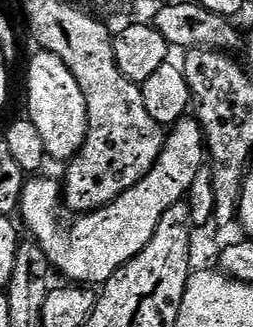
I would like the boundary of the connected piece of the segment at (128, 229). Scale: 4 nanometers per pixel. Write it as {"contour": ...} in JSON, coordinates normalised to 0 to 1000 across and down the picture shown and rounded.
{"contour":[[[735,358],[715,364],[692,379],[680,379],[664,391],[660,410],[652,416],[652,440],[644,443],[644,456],[628,468],[628,480],[613,492],[613,505],[581,526],[561,547],[542,557],[518,578],[502,578],[490,590],[478,593],[451,621],[427,621],[415,633],[399,633],[383,645],[356,645],[348,651],[320,651],[300,661],[304,670],[292,682],[269,682],[257,673],[261,648],[249,642],[249,572],[237,557],[225,560],[209,547],[146,547],[162,541],[130,541],[111,550],[99,563],[99,575],[91,578],[91,590],[83,593],[83,630],[75,636],[75,661],[83,657],[79,679],[91,685],[99,679],[99,694],[119,706],[111,713],[123,722],[123,731],[134,743],[146,743],[166,755],[170,774],[182,777],[198,798],[198,810],[209,826],[225,835],[237,835],[261,856],[285,859],[304,872],[407,872],[427,859],[439,844],[470,826],[490,804],[502,798],[518,798],[518,786],[534,786],[553,768],[573,758],[581,749],[581,737],[597,737],[597,725],[613,713],[613,688],[628,688],[628,664],[644,664],[644,651],[660,651],[660,639],[676,639],[676,627],[692,627],[696,621],[719,618],[743,599],[747,581],[755,578],[755,566],[771,566],[771,541],[787,541],[787,517],[802,508],[814,508],[818,498],[818,465],[814,465],[814,440],[810,440],[810,413],[806,394],[794,388],[794,379],[779,370],[775,361]]]}

